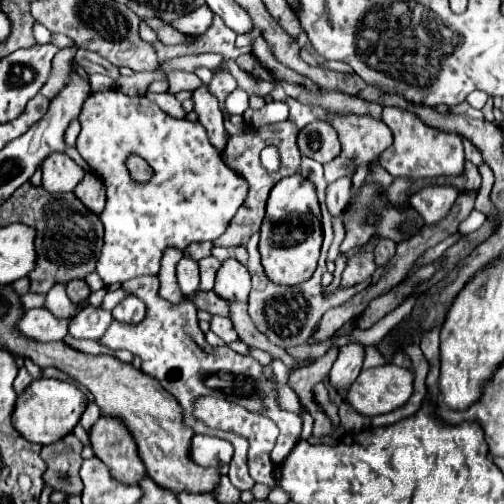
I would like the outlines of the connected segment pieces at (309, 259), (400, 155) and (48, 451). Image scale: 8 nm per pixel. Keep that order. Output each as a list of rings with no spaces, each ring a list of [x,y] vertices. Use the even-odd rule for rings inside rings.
[[[298,173],[280,179],[270,191],[258,241],[260,261],[268,279],[272,279],[272,283],[276,285],[286,287],[308,281],[316,269],[320,245],[322,245],[322,223],[314,185]]]
[[[382,107],[380,119],[390,127],[394,143],[380,153],[378,163],[392,177],[436,179],[436,177],[460,177],[464,173],[464,149],[458,133],[436,131],[434,127],[428,127],[420,117],[400,107]]]
[[[74,433],[62,437],[52,445],[42,447],[42,459],[48,469],[44,473],[44,483],[54,491],[62,491],[68,497],[82,493],[82,479],[78,475],[82,465],[84,445],[74,437]]]

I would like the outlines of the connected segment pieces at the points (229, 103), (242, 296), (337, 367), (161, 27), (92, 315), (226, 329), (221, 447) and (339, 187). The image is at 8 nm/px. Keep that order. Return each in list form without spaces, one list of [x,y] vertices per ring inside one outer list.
[[[234,89],[228,97],[226,97],[226,111],[230,115],[242,115],[248,109],[248,95],[240,89]]]
[[[234,257],[220,263],[216,271],[214,291],[228,301],[246,301],[250,293],[250,275]]]
[[[348,343],[340,347],[340,353],[330,369],[330,383],[342,397],[346,387],[358,377],[364,365],[364,345],[362,343]]]
[[[146,19],[148,25],[158,33],[158,39],[164,45],[176,45],[176,43],[192,43],[196,37],[194,35],[180,35],[180,31],[174,31],[170,23],[164,23],[162,19]]]
[[[88,305],[86,309],[80,311],[80,315],[76,315],[76,319],[72,319],[68,333],[78,339],[100,339],[100,335],[104,335],[110,323],[112,323],[110,311]]]
[[[212,315],[212,319],[210,319],[210,329],[212,329],[220,339],[224,339],[226,343],[238,339],[238,335],[236,335],[236,331],[234,331],[234,327],[232,327],[232,323],[230,323],[228,317]]]
[[[194,435],[190,447],[190,459],[200,467],[212,467],[220,475],[228,473],[228,463],[232,459],[232,445],[218,437],[208,435]]]
[[[344,177],[344,179],[336,179],[336,183],[330,183],[326,187],[326,205],[328,211],[332,215],[342,215],[344,207],[350,203],[352,199],[352,179]]]

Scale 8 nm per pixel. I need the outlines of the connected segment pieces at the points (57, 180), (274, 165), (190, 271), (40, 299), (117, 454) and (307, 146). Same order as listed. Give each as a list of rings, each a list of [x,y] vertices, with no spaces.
[[[56,151],[44,159],[42,165],[42,187],[52,193],[74,191],[78,181],[84,177],[84,169],[74,163],[68,155]]]
[[[268,145],[268,147],[262,151],[260,159],[262,159],[262,165],[266,167],[266,171],[278,171],[278,169],[280,169],[280,153],[276,151],[276,147]]]
[[[182,257],[176,265],[176,277],[184,295],[192,295],[198,291],[200,277],[198,277],[198,263],[194,259]]]
[[[26,293],[26,295],[22,295],[24,309],[30,309],[30,307],[42,307],[44,301],[46,301],[46,295],[44,295],[44,293]]]
[[[100,417],[90,429],[90,445],[94,455],[120,483],[138,485],[140,479],[146,477],[146,469],[136,453],[136,443],[120,419]]]
[[[314,121],[300,129],[298,149],[302,155],[318,163],[328,163],[340,153],[340,141],[332,125],[328,125],[326,121]]]

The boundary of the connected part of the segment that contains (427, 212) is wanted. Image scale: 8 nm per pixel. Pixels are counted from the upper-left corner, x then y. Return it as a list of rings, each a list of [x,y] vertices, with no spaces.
[[[424,187],[410,197],[410,203],[422,215],[426,225],[434,225],[448,215],[456,197],[458,191],[454,187]]]

